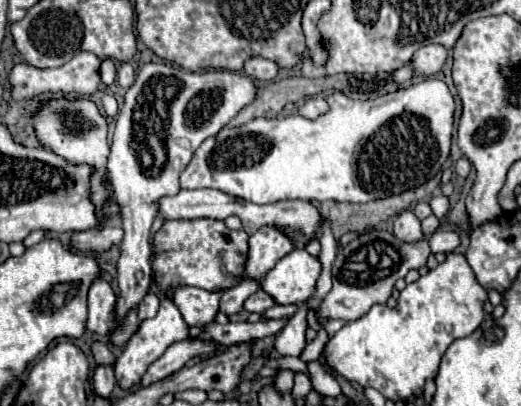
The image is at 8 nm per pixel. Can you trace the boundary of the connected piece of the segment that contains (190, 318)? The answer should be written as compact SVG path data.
M176 286L172 294L184 320L190 326L198 326L198 324L210 324L214 320L222 290L210 292L192 286Z

